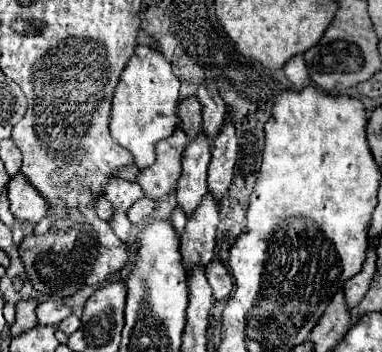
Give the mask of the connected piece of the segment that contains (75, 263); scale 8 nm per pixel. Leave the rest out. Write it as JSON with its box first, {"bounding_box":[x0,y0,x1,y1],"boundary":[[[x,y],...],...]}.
{"bounding_box":[19,225,97,299],"boundary":[[[73,225],[65,231],[47,231],[43,235],[31,233],[19,245],[27,279],[41,295],[53,299],[71,297],[75,291],[79,291],[87,273],[91,271],[91,261],[95,259],[97,249],[97,233],[91,225]]]}

